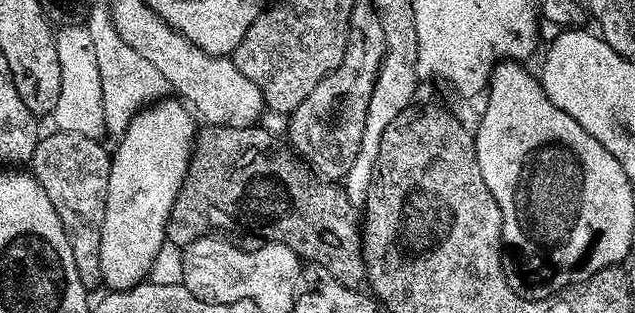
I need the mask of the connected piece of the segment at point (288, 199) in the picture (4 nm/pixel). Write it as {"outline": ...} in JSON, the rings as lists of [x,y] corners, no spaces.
{"outline":[[[205,125],[197,132],[189,171],[171,205],[165,238],[183,249],[197,239],[206,238],[212,227],[217,233],[246,231],[249,235],[258,235],[261,241],[285,243],[302,261],[327,269],[327,273],[345,287],[360,288],[366,282],[363,223],[359,218],[359,209],[347,197],[344,186],[333,181],[315,181],[306,164],[291,150],[290,144],[282,136],[272,135],[260,125]]]}

